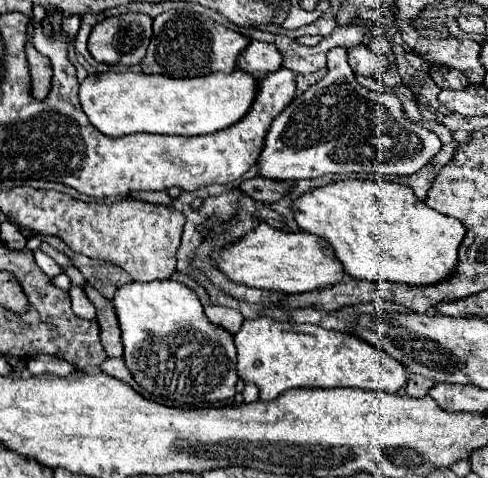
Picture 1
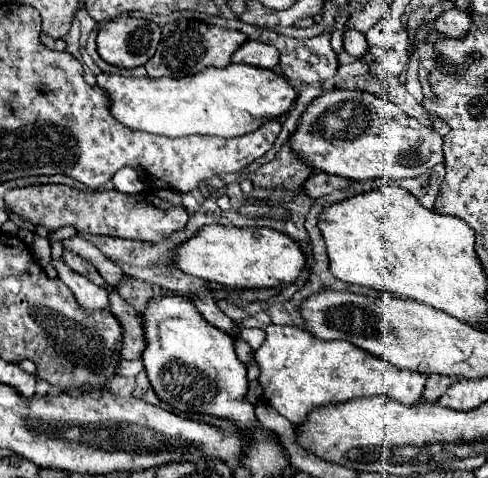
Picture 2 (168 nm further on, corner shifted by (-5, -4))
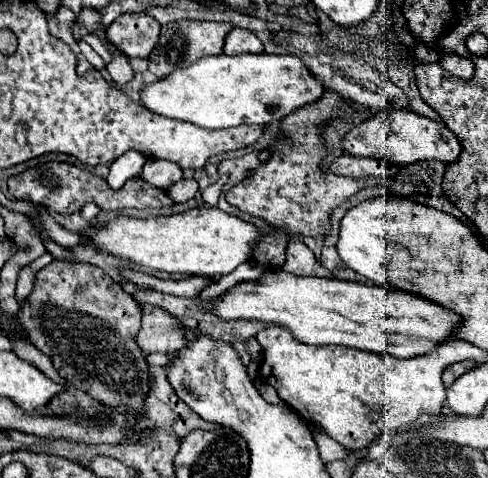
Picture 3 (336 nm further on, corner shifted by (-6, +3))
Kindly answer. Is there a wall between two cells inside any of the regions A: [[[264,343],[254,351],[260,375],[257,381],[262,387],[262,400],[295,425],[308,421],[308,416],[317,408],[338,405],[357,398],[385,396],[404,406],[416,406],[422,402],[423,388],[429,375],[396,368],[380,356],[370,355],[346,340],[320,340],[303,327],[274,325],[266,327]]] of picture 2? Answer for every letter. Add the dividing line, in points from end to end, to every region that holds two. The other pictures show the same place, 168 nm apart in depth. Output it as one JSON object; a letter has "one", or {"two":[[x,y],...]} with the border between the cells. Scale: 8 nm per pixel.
{"A":"one"}

